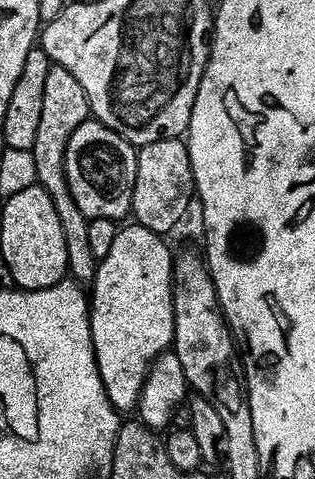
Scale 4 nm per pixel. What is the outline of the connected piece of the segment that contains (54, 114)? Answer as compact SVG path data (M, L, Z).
M50 63L43 85L43 111L39 117L39 126L35 130L35 142L31 151L35 160L36 183L40 184L43 190L47 190L47 194L51 194L51 202L55 202L55 210L59 214L59 226L63 226L63 242L67 242L68 275L77 282L92 281L99 262L95 254L91 254L91 246L88 245L87 226L90 219L83 214L83 210L79 210L69 189L65 155L71 134L75 134L79 125L90 119L90 116L87 94L83 94L83 86L79 86L75 74L63 70L63 66Z

